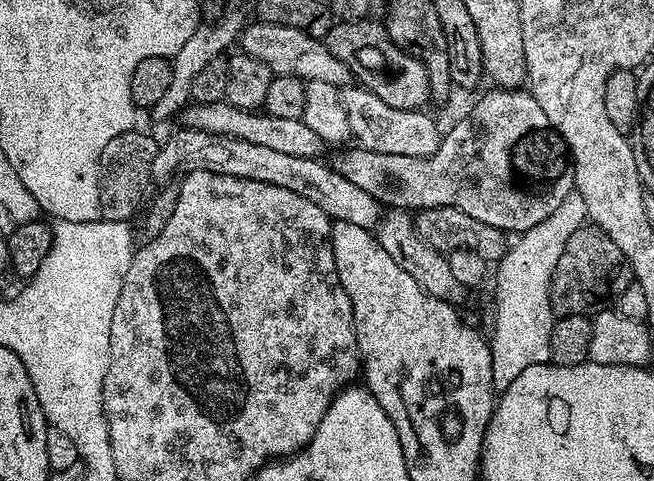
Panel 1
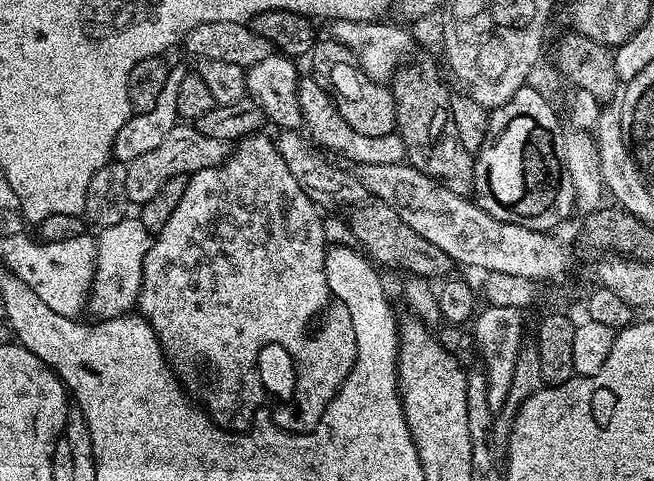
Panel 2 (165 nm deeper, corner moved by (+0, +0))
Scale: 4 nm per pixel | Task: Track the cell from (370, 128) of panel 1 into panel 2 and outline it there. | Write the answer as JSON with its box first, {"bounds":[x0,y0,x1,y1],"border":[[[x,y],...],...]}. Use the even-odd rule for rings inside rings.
{"bounds":[296,75,407,165],"border":[[[301,75],[299,77],[296,93],[300,103],[300,119],[303,127],[305,129],[308,127],[309,133],[307,132],[307,135],[309,137],[312,135],[313,138],[311,137],[311,139],[317,145],[320,143],[326,148],[333,148],[334,151],[341,152],[342,155],[356,160],[355,163],[357,165],[398,164],[407,157],[406,146],[396,132],[391,132],[385,136],[358,134],[358,130],[354,130],[344,121],[344,113],[338,107],[338,104],[336,108],[335,102],[332,101],[333,93],[319,79],[313,78],[311,75],[308,76]]]}

